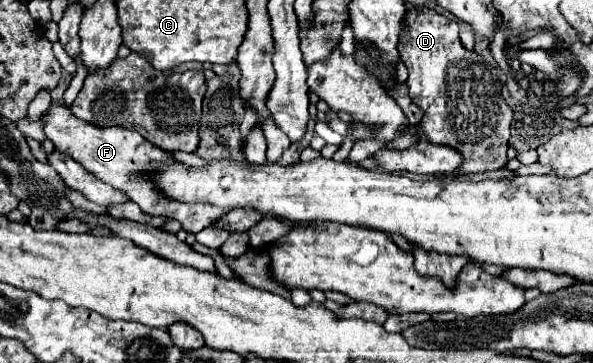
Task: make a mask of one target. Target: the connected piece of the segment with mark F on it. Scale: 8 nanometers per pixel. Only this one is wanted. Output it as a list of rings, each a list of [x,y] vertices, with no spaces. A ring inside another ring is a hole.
[[[51,102],[49,112],[45,112],[39,120],[43,122],[45,136],[55,144],[59,152],[71,156],[75,162],[79,162],[83,168],[87,168],[91,174],[95,174],[103,182],[123,190],[145,214],[175,218],[183,226],[185,232],[195,234],[211,226],[211,222],[221,218],[225,212],[229,212],[229,210],[219,210],[217,206],[199,206],[199,204],[163,200],[163,196],[155,192],[153,184],[143,180],[143,174],[159,168],[165,162],[173,162],[173,158],[165,150],[147,142],[137,130],[129,130],[123,126],[111,126],[111,128],[93,126],[89,122],[83,122],[81,118],[75,118],[75,114],[59,102]],[[129,174],[135,174],[135,176],[129,176]]]

